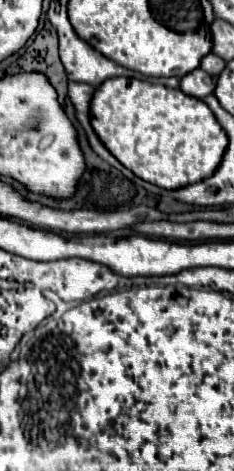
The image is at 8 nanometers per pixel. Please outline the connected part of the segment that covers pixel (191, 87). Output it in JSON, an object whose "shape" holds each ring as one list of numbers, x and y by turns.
{"shape":[[194,70,180,80,180,90,184,94,196,96,196,98,210,96,214,92,214,86,216,86,216,78,206,74,204,70]]}

